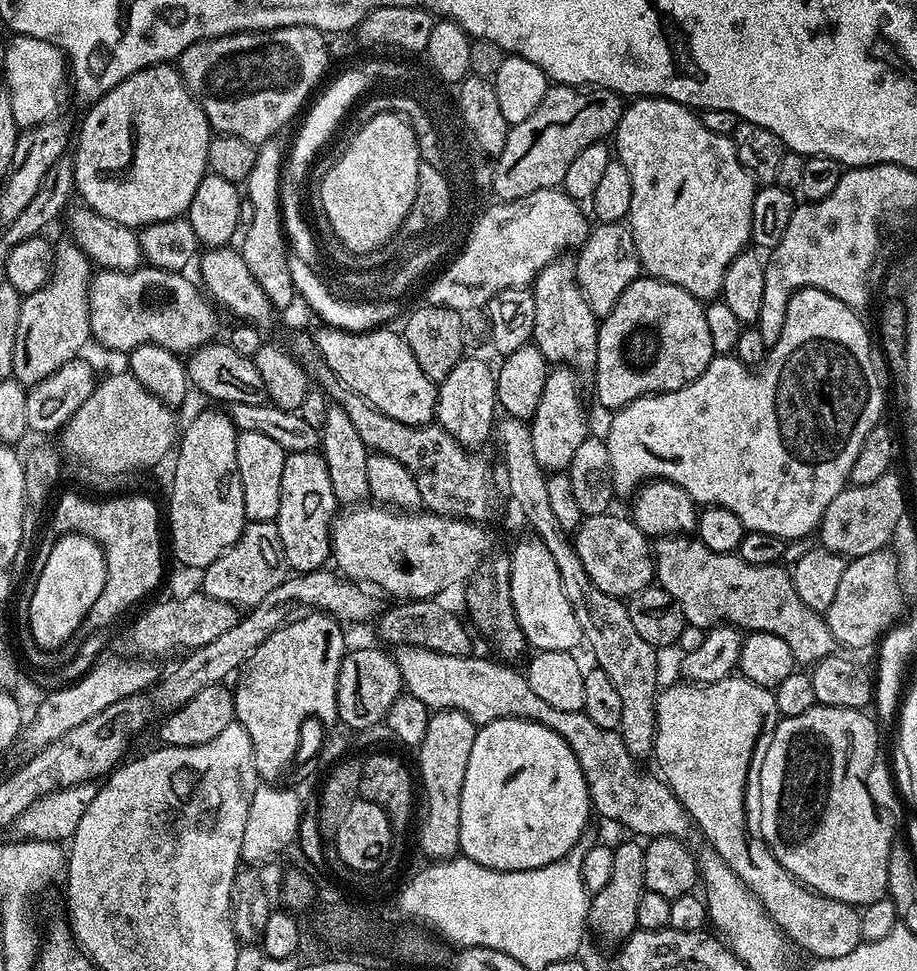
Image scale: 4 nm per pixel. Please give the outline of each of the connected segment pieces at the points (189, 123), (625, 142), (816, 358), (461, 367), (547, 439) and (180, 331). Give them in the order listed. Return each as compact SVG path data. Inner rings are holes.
M167 63L157 64L154 68L144 68L141 72L136 72L130 78L126 78L118 86L114 86L95 104L87 109L88 112L84 116L84 121L80 124L80 137L75 137L74 150L76 153L70 156L72 162L72 183L74 185L75 195L81 196L83 203L91 208L93 212L104 216L108 220L114 221L133 230L139 230L150 226L154 222L166 222L183 217L188 211L190 202L194 198L194 190L198 190L198 182L202 182L202 178L208 172L208 159L206 158L206 150L210 139L210 129L208 119L205 118L203 110L199 103L192 99L191 92L184 87L184 81L181 80L179 71L175 67L169 66Z
M636 98L625 107L622 118L618 122L614 133L615 159L626 166L630 174L630 208L626 217L626 223L632 232L632 244L636 247L636 257L640 260L641 269L655 280L665 280L682 290L686 290L694 299L701 302L712 302L724 291L724 279L728 273L728 267L738 258L740 252L749 247L752 238L752 207L756 197L757 185L752 175L744 169L742 162L738 162L736 146L727 135L720 135L708 130L703 125L701 117L693 109L685 108L683 104L673 100L661 100L659 98Z
M797 288L788 299L782 334L776 339L775 346L767 350L764 362L759 365L758 370L750 370L738 359L716 354L713 355L710 366L706 366L706 370L700 377L682 390L640 396L637 400L631 400L628 404L615 409L611 413L612 421L608 424L608 436L606 435L611 491L615 495L617 492L620 496L631 497L645 483L646 478L669 480L671 484L677 484L686 494L690 494L690 498L698 506L719 506L738 514L747 531L774 534L779 540L785 542L800 540L811 532L813 535L817 531L826 506L834 502L836 495L849 481L848 474L854 464L854 458L858 456L858 450L864 444L864 439L870 434L870 430L877 427L879 420L876 419L884 408L884 392L880 389L879 378L876 377L878 369L870 360L874 343L868 337L860 316L861 313L857 309L846 306L825 289Z
M462 359L458 366L454 366L454 370L450 370L445 380L439 381L435 417L440 427L448 431L462 447L480 450L476 448L482 447L484 440L491 441L494 436L494 423L498 416L495 396L494 376L491 371L488 373L487 362Z
M564 366L553 367L542 390L542 402L538 404L538 410L530 421L534 462L548 474L560 474L568 469L570 458L574 458L574 450L582 446L588 432L584 424L584 406L576 390L575 379L577 380L577 377L571 369Z
M141 266L133 272L97 271L86 288L91 339L123 354L143 344L161 344L171 352L188 354L209 343L215 337L216 316L186 277L151 266ZM156 288L160 288L160 296Z

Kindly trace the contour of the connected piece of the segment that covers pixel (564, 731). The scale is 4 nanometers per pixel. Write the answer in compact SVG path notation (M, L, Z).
M401 644L395 649L394 659L400 670L400 678L403 687L412 692L416 698L426 705L429 710L443 710L453 708L459 712L465 712L477 726L483 726L495 720L505 720L507 716L513 716L519 720L536 720L542 726L554 730L565 742L568 749L578 758L578 766L582 766L582 774L586 778L588 798L593 809L596 808L608 820L617 820L629 828L629 833L640 838L653 836L673 836L675 840L687 841L688 835L694 832L692 818L687 810L682 807L680 800L668 789L659 775L643 776L636 769L637 761L628 755L624 748L624 740L619 731L602 726L594 726L585 712L571 712L570 710L558 710L555 706L549 706L545 700L538 698L534 690L530 690L530 682L523 671L514 672L513 667L495 659L483 660L479 654L471 656L455 656L435 652L429 648L419 648L413 644Z

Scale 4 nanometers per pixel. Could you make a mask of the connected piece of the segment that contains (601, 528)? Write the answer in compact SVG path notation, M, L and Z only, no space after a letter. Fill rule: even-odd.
M614 512L603 516L585 516L581 519L580 527L575 529L574 536L576 556L582 560L586 574L590 576L591 582L594 582L598 590L618 599L625 599L631 598L634 593L641 592L653 583L655 559L649 539L629 517L622 518L614 515Z

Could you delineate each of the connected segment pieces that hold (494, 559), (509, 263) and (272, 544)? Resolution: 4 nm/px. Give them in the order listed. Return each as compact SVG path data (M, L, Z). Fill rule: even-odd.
M485 555L468 575L466 581L468 612L472 615L477 630L496 647L497 654L495 655L501 661L514 662L510 660L516 660L523 654L524 648L526 649L526 641L512 609L509 557L507 555L487 556Z
M559 187L538 190L517 200L489 203L475 217L476 224L474 220L459 249L460 257L429 286L427 303L468 314L471 308L483 309L488 299L502 290L531 285L538 273L567 253L567 248L579 249L588 239L589 217L586 212L584 217L580 208Z
M253 520L240 529L240 536L210 566L203 569L203 595L213 596L237 606L259 604L286 577L282 538L278 526L270 520Z

